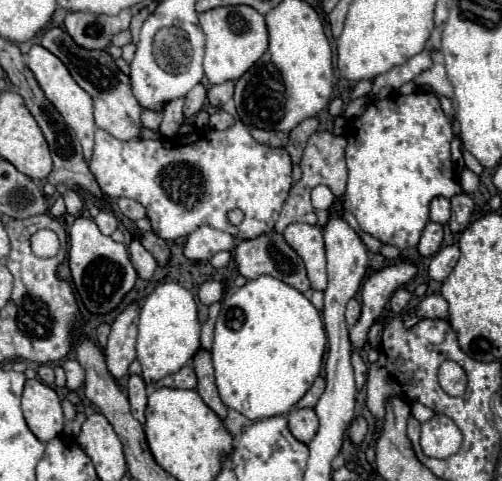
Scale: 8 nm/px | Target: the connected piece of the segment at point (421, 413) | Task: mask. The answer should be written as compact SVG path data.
M413 402L410 405L411 415L415 417L420 423L426 422L432 418L434 412L418 402Z

